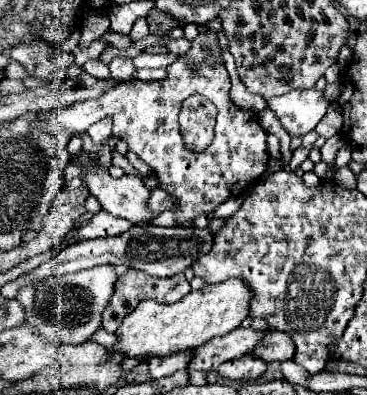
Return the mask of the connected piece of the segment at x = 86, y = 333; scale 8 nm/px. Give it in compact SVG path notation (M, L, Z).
M95 266L59 278L47 278L35 286L19 290L17 300L27 310L27 322L35 326L43 338L59 338L63 344L87 342L89 336L101 328L101 312L113 294L117 272L113 266Z

